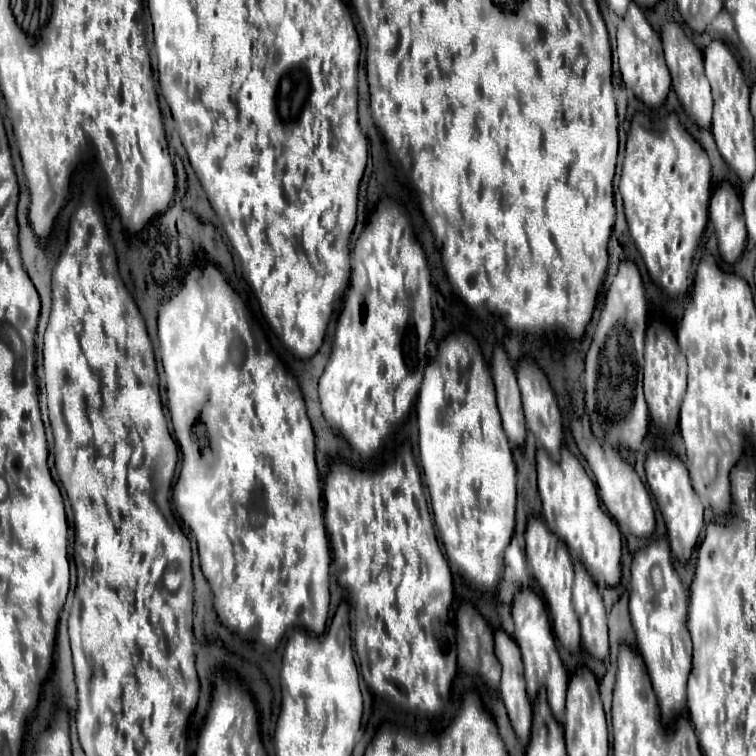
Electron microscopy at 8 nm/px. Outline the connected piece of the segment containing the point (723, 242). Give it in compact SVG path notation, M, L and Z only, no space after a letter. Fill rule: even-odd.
M722 183L710 199L710 221L718 239L718 253L724 263L732 265L744 251L746 229L744 215L740 209L740 197L732 185Z

